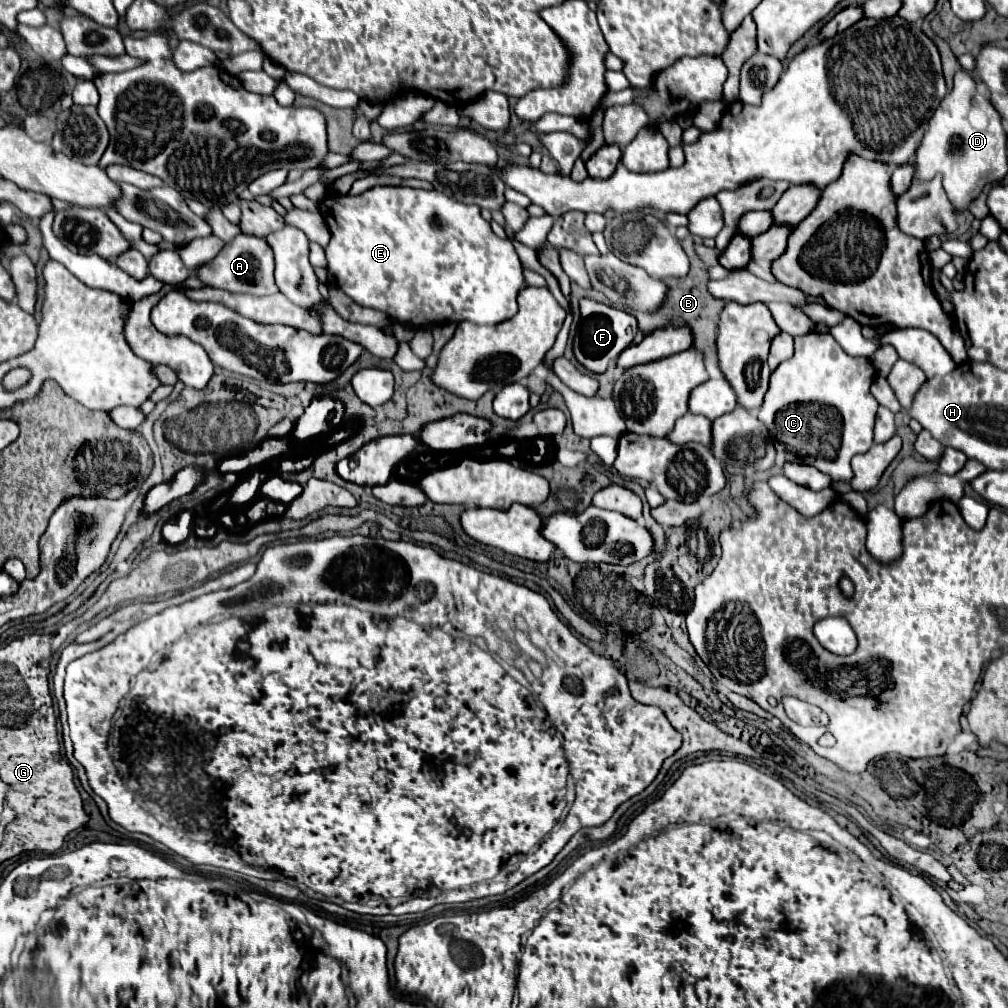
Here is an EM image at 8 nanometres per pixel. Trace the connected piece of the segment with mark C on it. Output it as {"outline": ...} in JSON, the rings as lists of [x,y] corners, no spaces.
{"outline":[[[810,331],[802,337],[794,337],[796,351],[792,359],[782,361],[770,375],[770,389],[760,407],[758,419],[768,427],[776,451],[790,463],[804,463],[830,475],[834,481],[848,483],[852,479],[850,459],[856,453],[864,453],[872,447],[874,417],[878,401],[870,393],[870,385],[876,371],[868,357],[848,355],[830,333]]]}

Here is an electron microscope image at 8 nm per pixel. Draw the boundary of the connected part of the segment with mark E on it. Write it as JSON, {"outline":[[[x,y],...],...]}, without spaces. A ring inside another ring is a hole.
{"outline":[[[372,187],[356,197],[326,197],[320,201],[320,213],[332,233],[326,247],[328,271],[358,305],[384,311],[392,321],[408,323],[416,329],[450,321],[496,325],[516,315],[516,295],[524,285],[522,263],[512,243],[494,235],[490,223],[482,219],[480,207],[448,199],[440,191]]]}

